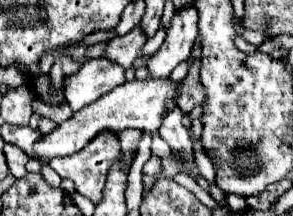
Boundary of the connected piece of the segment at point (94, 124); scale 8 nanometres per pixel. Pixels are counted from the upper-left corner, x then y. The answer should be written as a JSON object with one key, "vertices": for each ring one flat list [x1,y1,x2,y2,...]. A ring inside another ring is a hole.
{"vertices":[[147,78,147,80,125,82,113,88,113,92,107,92,105,96,101,96,101,100,95,100,93,104,85,106,81,112,73,112,69,120,55,126,49,134,43,134,41,140,33,144,33,156,39,162,49,164,55,156,69,156,79,152,101,130,119,132,125,128,139,128,143,132,157,132,161,126,161,116,167,108,167,102,177,100,177,96,181,94,181,88,183,88,183,80,173,82,171,78,165,78,165,80]]}

